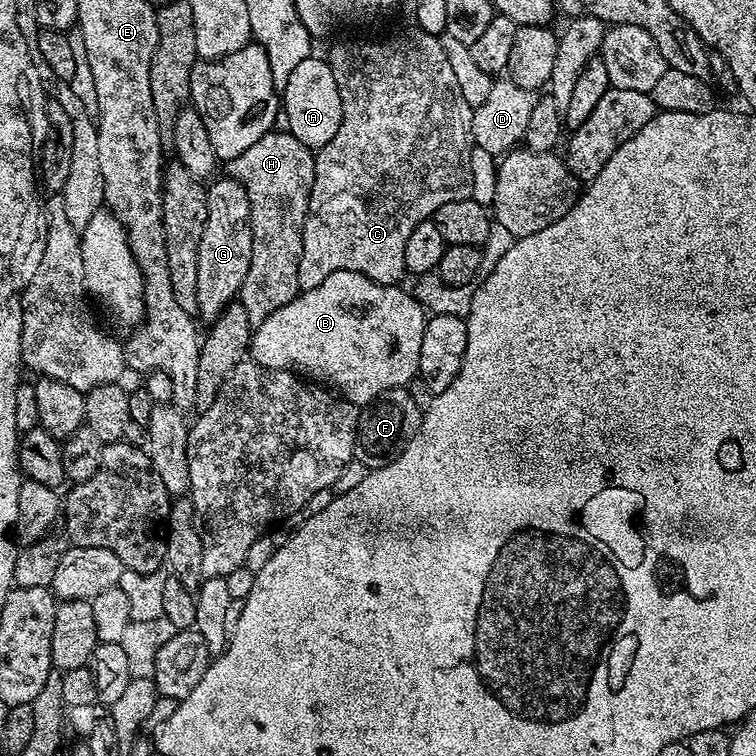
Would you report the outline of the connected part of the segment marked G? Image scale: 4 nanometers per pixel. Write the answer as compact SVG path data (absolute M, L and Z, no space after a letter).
M213 179L207 185L206 230L202 230L202 243L198 246L198 310L195 315L205 322L216 320L218 314L222 314L222 310L226 310L226 306L239 297L240 287L242 282L246 282L246 270L250 270L252 257L252 223L248 220L250 198L246 198L246 190L237 180L223 179Z

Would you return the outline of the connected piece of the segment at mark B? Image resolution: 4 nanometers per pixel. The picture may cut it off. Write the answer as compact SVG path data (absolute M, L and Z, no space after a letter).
M338 270L334 274L330 274L330 278L326 278L326 282L318 282L318 286L303 289L294 299L286 302L286 306L274 310L274 314L270 314L270 318L266 318L261 324L255 325L250 345L251 359L267 368L280 368L283 372L299 374L301 377L339 394L343 399L349 400L354 405L370 404L386 390L407 386L420 370L418 354L422 354L422 334L424 333L426 310L411 291L403 292L402 289L403 287L394 284L379 284L354 270Z

